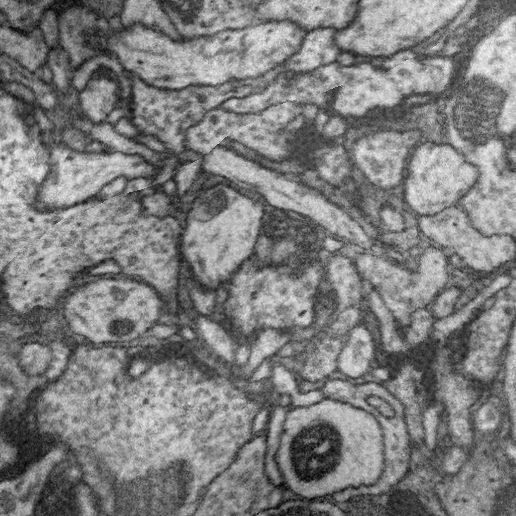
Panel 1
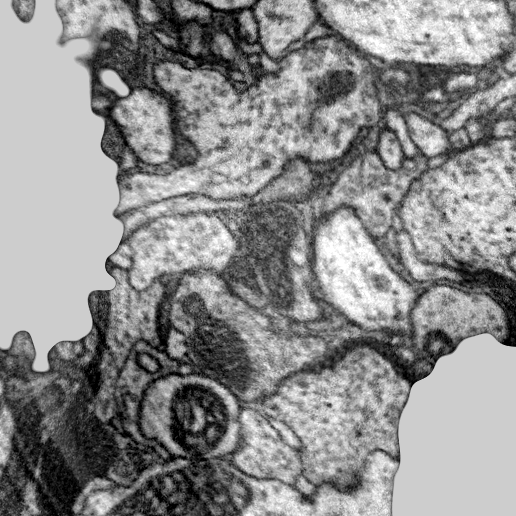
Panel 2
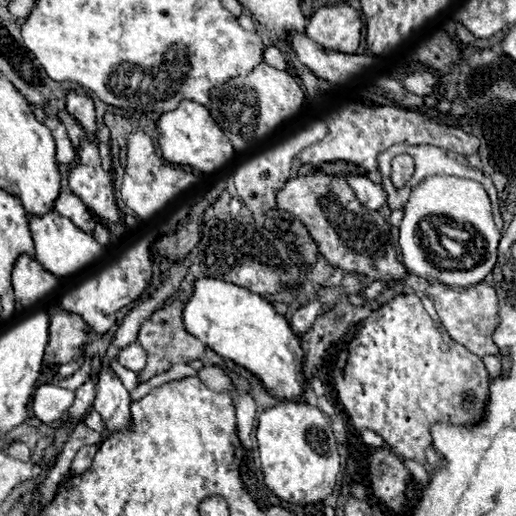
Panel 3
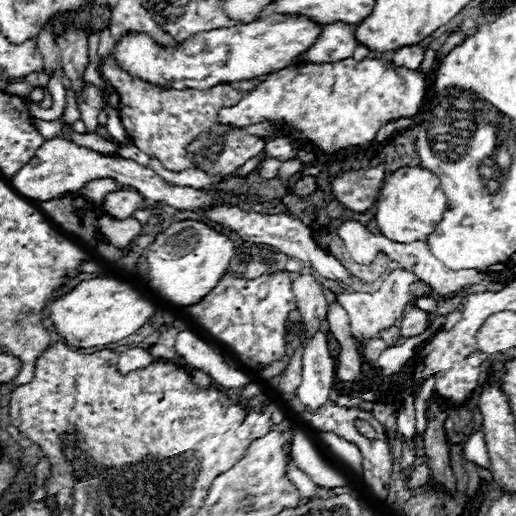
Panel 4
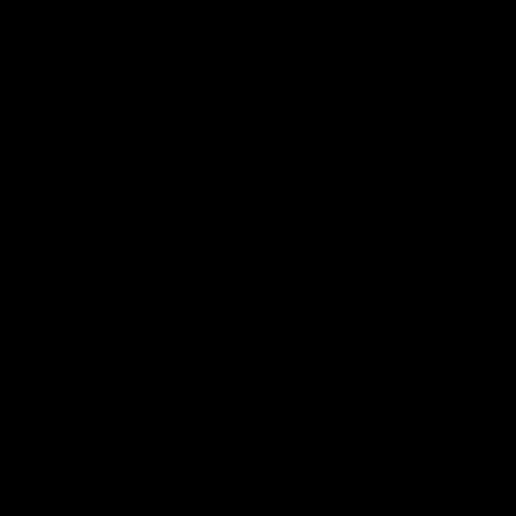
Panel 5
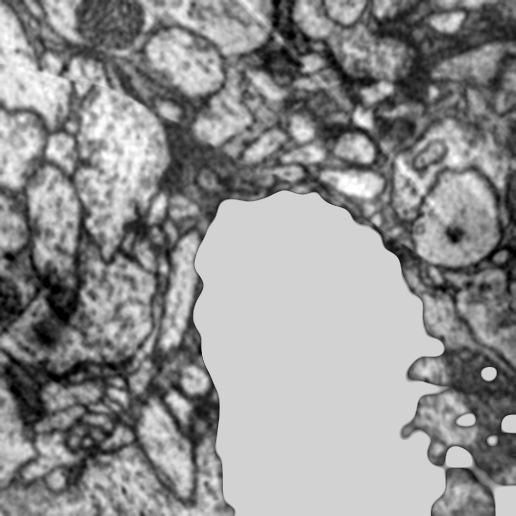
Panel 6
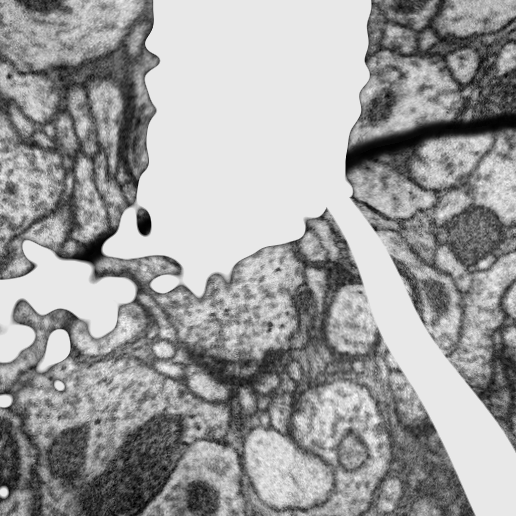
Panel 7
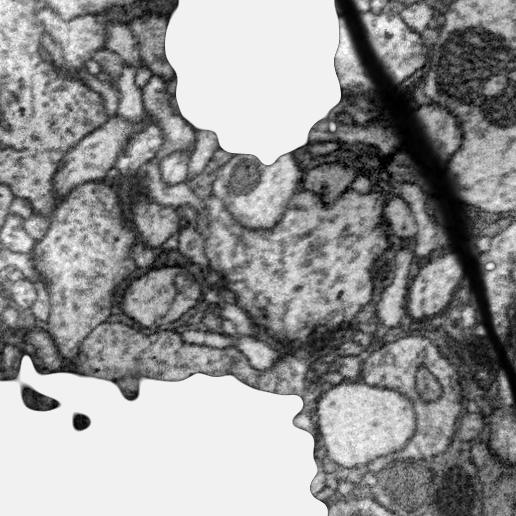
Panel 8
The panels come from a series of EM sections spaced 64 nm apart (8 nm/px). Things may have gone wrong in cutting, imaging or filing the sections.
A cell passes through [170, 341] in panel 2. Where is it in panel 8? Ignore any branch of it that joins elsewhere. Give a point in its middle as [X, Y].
[392, 307]

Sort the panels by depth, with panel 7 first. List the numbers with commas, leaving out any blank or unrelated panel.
7, 8, 6, 4, 1, 3, 2

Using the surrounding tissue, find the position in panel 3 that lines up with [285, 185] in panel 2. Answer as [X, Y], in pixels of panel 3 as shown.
[184, 249]

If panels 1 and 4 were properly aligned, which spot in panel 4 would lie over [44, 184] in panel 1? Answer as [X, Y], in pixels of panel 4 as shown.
[35, 162]

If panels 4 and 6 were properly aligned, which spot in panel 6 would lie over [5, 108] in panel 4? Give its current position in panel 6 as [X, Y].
[94, 471]

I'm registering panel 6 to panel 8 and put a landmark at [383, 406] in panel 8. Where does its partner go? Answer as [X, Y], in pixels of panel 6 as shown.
[446, 207]

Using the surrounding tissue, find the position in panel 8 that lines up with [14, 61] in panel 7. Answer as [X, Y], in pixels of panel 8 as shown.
[60, 14]

